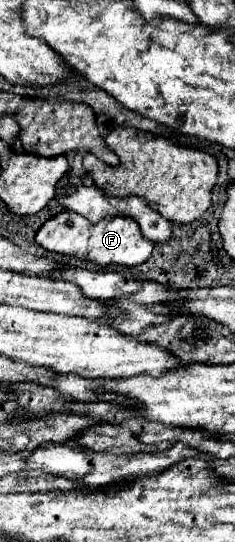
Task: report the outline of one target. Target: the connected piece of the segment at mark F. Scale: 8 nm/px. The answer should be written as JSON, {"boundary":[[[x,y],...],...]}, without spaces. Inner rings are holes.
{"boundary":[[[62,210],[60,214],[46,220],[34,236],[34,242],[48,252],[76,256],[84,262],[92,262],[96,266],[120,264],[120,266],[138,266],[146,262],[152,254],[152,242],[142,238],[140,228],[134,220],[122,216],[110,216],[100,220],[98,224],[90,224],[84,216],[74,214],[70,210]]]}

